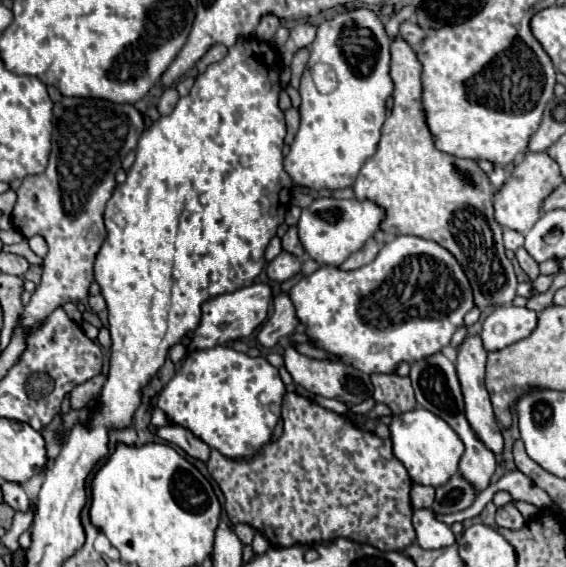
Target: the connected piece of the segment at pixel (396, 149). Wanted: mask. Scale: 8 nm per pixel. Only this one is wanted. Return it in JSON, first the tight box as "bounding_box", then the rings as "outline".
{"bounding_box":[353,38,517,310],"outline":[[[395,38],[391,42],[391,78],[395,84],[393,90],[393,110],[391,116],[385,120],[381,128],[381,140],[377,146],[377,152],[373,158],[369,158],[355,184],[353,192],[357,200],[369,200],[385,210],[385,218],[379,226],[385,234],[413,234],[425,240],[433,240],[445,250],[449,250],[461,268],[465,270],[465,276],[469,278],[473,300],[479,310],[485,310],[489,306],[503,306],[511,304],[517,296],[517,276],[513,272],[513,264],[505,256],[503,240],[501,240],[501,226],[493,218],[493,186],[487,178],[487,174],[473,162],[463,158],[453,158],[451,154],[441,154],[433,146],[433,136],[425,124],[425,114],[421,108],[421,64],[415,56],[415,52],[409,48],[407,42],[401,38]]]}

